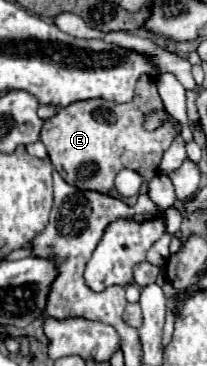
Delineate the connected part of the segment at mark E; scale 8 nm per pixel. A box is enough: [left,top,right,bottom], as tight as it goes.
[40,78,174,204]

